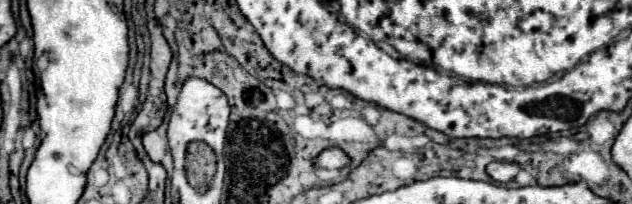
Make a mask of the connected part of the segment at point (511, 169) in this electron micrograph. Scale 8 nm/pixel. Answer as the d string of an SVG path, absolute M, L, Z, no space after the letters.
M490 162L490 164L486 166L488 176L490 176L494 182L500 182L500 184L508 184L510 180L514 180L520 170L522 170L522 168L520 168L516 162Z

